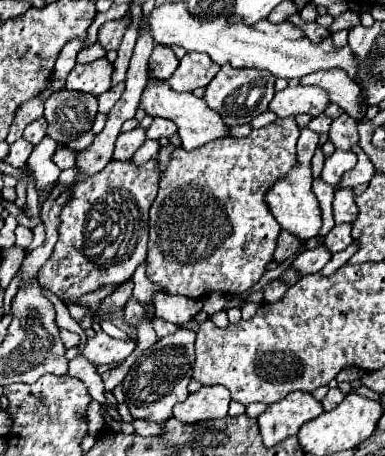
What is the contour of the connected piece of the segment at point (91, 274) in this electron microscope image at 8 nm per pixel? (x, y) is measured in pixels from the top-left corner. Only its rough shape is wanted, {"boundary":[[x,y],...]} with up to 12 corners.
{"boundary":[[157,155],[73,189],[39,283],[79,299],[147,257]]}

